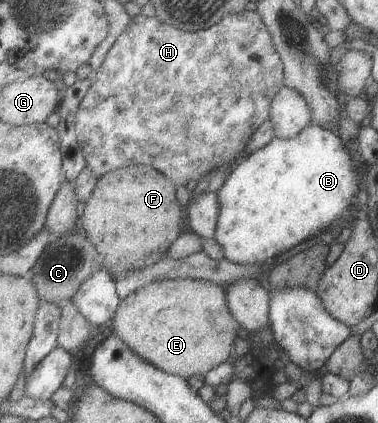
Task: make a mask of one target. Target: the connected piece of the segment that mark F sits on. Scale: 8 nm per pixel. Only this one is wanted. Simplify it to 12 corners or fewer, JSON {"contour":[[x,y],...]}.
{"contour":[[144,165],[98,179],[80,229],[116,281],[156,266],[185,210]]}

